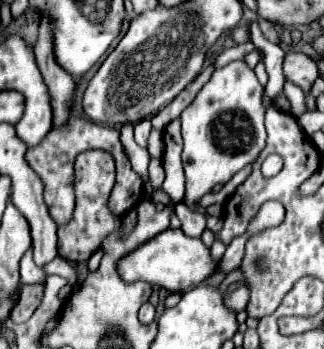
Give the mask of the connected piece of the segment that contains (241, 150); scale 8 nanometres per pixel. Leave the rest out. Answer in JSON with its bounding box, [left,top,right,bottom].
[183,62,265,210]

